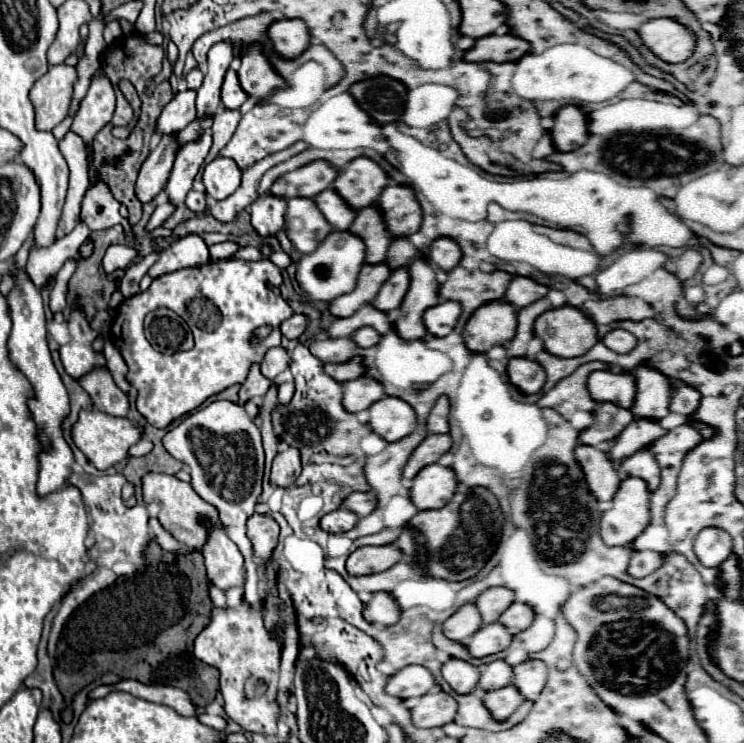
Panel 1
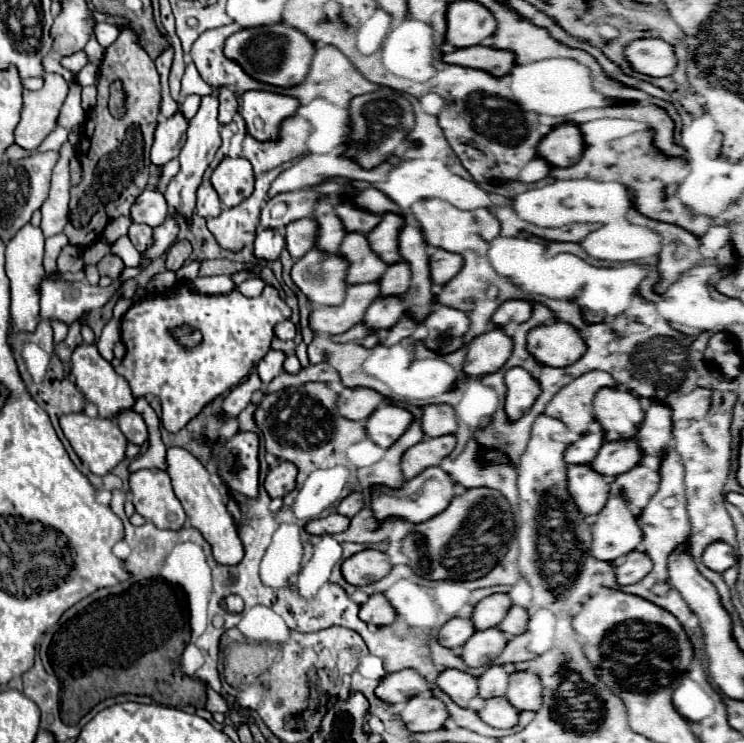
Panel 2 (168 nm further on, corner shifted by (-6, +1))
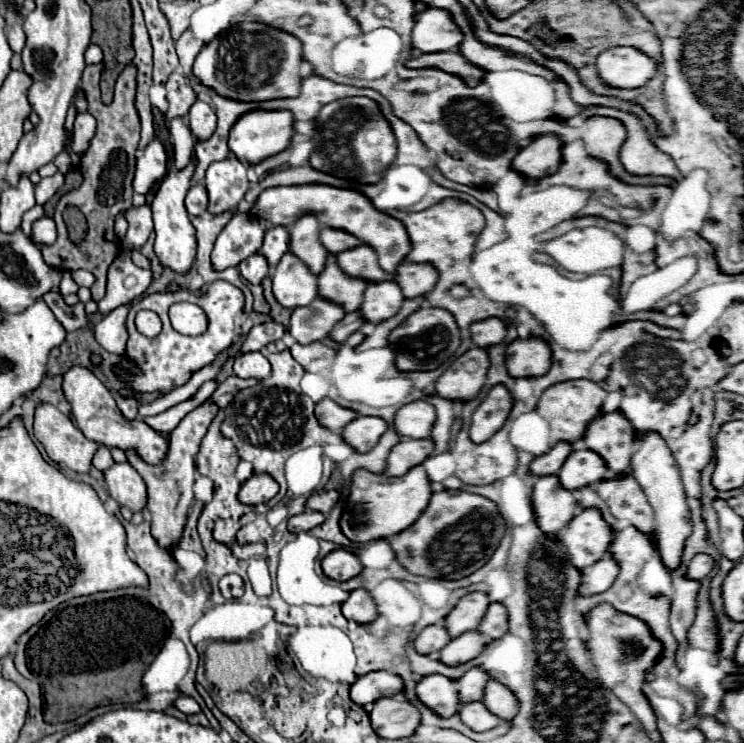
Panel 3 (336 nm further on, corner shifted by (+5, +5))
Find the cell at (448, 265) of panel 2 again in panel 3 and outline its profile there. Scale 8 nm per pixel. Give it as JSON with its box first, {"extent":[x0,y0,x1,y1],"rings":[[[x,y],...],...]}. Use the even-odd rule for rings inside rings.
{"extent":[394,261,436,299],"rings":[[[403,261],[396,269],[394,281],[398,283],[398,287],[402,289],[406,299],[414,299],[414,297],[422,297],[434,289],[436,271],[432,271],[432,267],[428,267],[428,263],[418,265],[418,263]]]}

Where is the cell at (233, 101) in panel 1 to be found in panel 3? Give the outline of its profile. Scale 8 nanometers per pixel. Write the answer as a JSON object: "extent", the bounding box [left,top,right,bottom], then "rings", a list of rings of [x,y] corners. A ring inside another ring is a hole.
{"extent":[188,101,216,141],"rings":[[[196,101],[192,105],[190,113],[188,113],[188,127],[198,141],[210,139],[212,133],[216,131],[216,113],[214,113],[214,109],[204,101]]]}

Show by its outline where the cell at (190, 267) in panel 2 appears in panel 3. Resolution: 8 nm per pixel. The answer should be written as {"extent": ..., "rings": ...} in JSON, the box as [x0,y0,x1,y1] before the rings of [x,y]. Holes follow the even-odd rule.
{"extent":[98,253,152,315],"rings":[[[120,253],[108,267],[106,297],[98,303],[98,313],[108,315],[116,307],[140,299],[150,283],[152,283],[152,271],[136,267],[130,255]]]}

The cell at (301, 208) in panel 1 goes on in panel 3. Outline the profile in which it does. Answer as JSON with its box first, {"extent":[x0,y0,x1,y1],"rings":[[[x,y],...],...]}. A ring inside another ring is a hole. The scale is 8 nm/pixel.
{"extent":[258,227,288,265],"rings":[[[270,227],[264,235],[264,243],[260,245],[258,253],[266,259],[268,265],[276,265],[286,251],[288,251],[288,229]]]}

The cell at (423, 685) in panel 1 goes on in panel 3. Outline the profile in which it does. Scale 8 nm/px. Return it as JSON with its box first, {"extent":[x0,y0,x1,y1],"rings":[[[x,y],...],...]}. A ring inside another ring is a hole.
{"extent":[350,671,404,707],"rings":[[[372,671],[368,675],[358,677],[352,683],[350,699],[356,705],[364,707],[364,705],[374,703],[380,697],[390,697],[390,695],[400,693],[402,687],[404,687],[404,683],[402,683],[402,679],[398,675],[388,673],[388,671]]]}

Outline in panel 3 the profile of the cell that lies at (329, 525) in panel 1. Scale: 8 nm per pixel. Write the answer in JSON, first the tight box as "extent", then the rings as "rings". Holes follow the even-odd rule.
{"extent":[288,509,324,533],"rings":[[[306,509],[306,511],[302,511],[302,513],[298,513],[298,515],[288,519],[288,531],[290,533],[310,531],[310,529],[314,529],[320,523],[324,523],[324,515],[318,513],[318,511],[308,511]]]}

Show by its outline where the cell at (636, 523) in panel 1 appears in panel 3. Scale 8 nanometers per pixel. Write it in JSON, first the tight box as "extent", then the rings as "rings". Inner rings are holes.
{"extent":[560,509,612,571],"rings":[[[596,509],[580,511],[560,535],[560,543],[566,551],[566,561],[578,571],[604,559],[608,555],[610,541],[612,531]]]}

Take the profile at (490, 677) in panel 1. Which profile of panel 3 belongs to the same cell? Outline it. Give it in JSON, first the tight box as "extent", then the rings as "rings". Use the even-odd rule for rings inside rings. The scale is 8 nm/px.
{"extent":[456,669,488,703],"rings":[[[470,669],[466,671],[456,683],[458,683],[458,695],[460,703],[472,703],[480,701],[480,695],[484,695],[484,683],[488,683],[488,673],[482,669]]]}

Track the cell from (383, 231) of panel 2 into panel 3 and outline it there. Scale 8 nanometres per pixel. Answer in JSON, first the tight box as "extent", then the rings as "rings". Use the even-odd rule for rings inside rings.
{"extent":[336,245,386,283],"rings":[[[360,245],[352,251],[344,251],[336,255],[336,263],[348,277],[362,279],[366,283],[380,283],[386,279],[386,273],[380,269],[376,251],[372,251],[372,247]]]}

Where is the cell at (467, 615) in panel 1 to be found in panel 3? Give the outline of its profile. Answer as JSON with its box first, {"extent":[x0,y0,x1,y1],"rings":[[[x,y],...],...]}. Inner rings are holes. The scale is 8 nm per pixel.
{"extent":[414,625,448,655],"rings":[[[428,625],[416,639],[414,639],[414,649],[420,655],[432,655],[438,653],[442,647],[448,645],[448,633],[444,631],[442,625]]]}

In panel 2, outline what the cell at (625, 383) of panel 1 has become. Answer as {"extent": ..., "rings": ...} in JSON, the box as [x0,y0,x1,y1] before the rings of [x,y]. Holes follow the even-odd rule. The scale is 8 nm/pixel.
{"extent":[595,387,643,441],"rings":[[[601,387],[595,395],[595,417],[605,429],[605,439],[615,441],[623,437],[635,437],[639,423],[643,423],[643,407],[637,395],[619,387]]]}

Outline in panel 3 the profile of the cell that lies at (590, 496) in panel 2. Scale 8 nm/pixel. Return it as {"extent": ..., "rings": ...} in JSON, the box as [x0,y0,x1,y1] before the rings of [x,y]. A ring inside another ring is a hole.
{"extent":[532,475,576,537],"rings":[[[556,475],[536,479],[532,487],[532,509],[536,523],[546,537],[558,537],[576,513],[576,499],[572,491],[564,491]]]}

